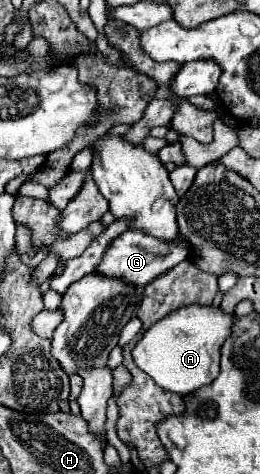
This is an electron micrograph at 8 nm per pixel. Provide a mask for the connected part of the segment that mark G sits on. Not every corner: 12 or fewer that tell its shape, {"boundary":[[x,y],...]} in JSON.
{"boundary":[[114,238],[100,276],[142,288],[188,258],[186,242]]}

